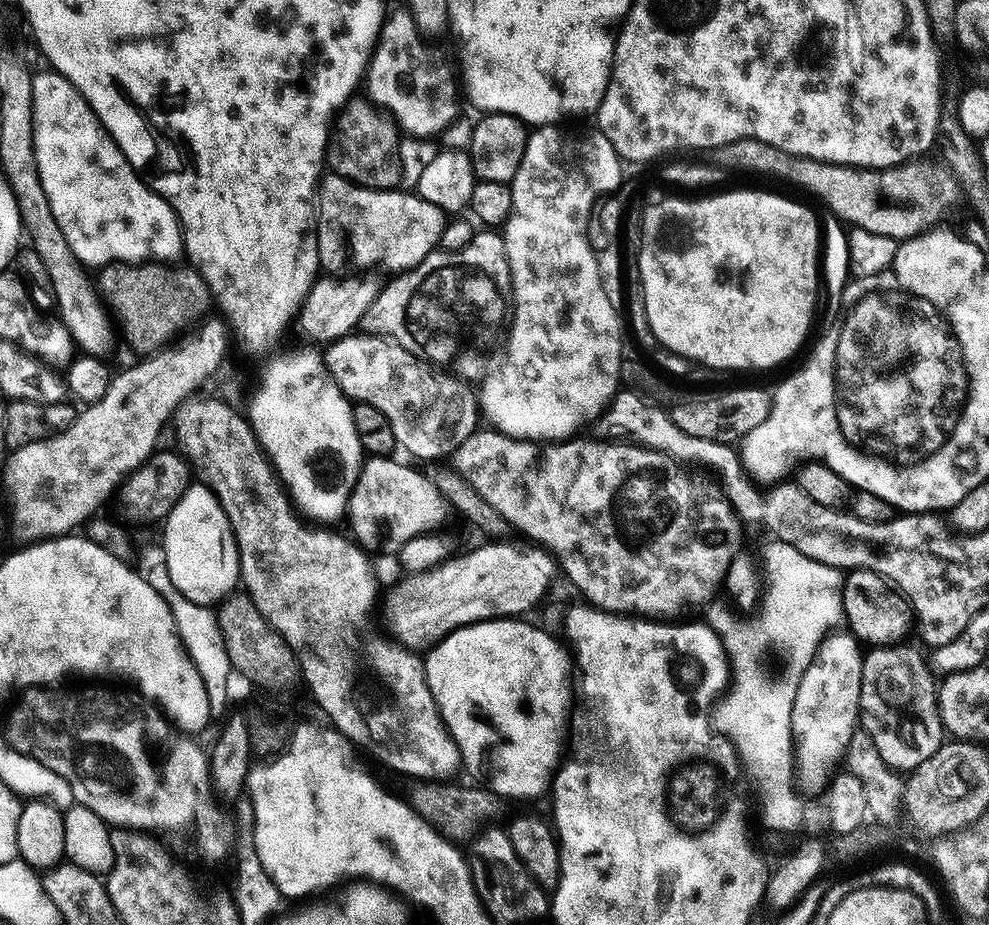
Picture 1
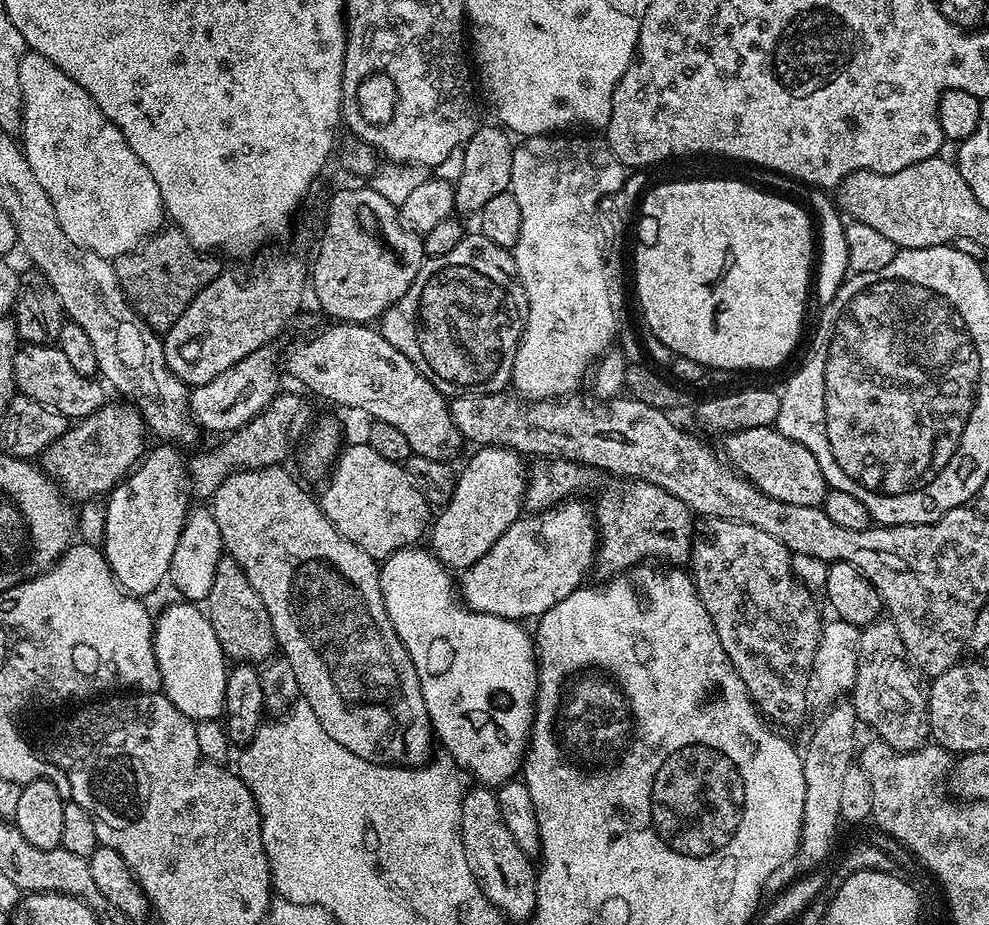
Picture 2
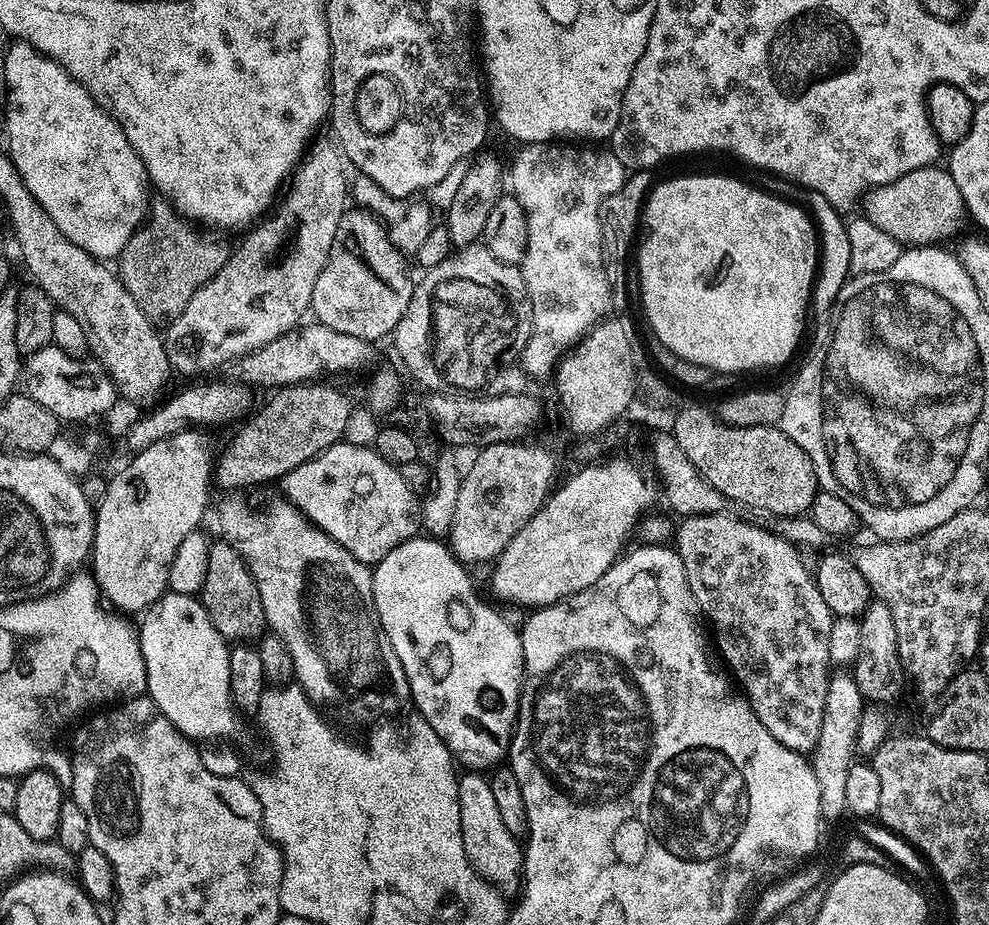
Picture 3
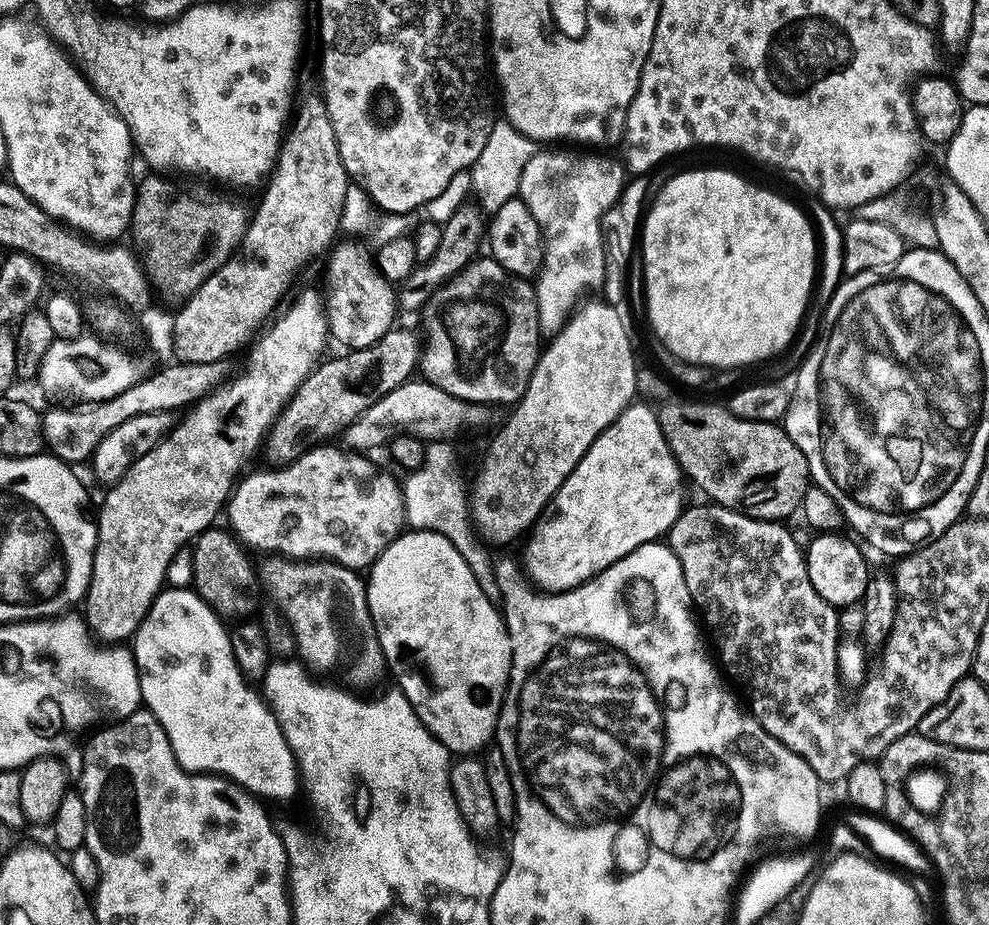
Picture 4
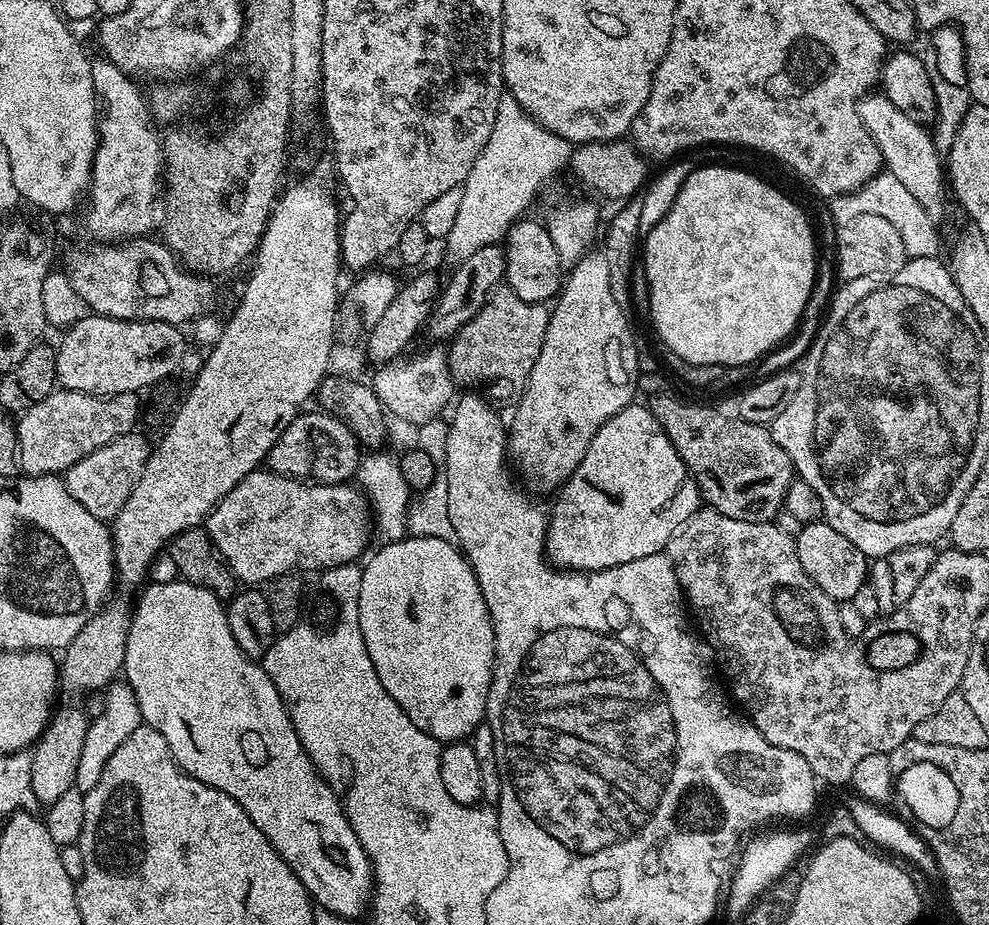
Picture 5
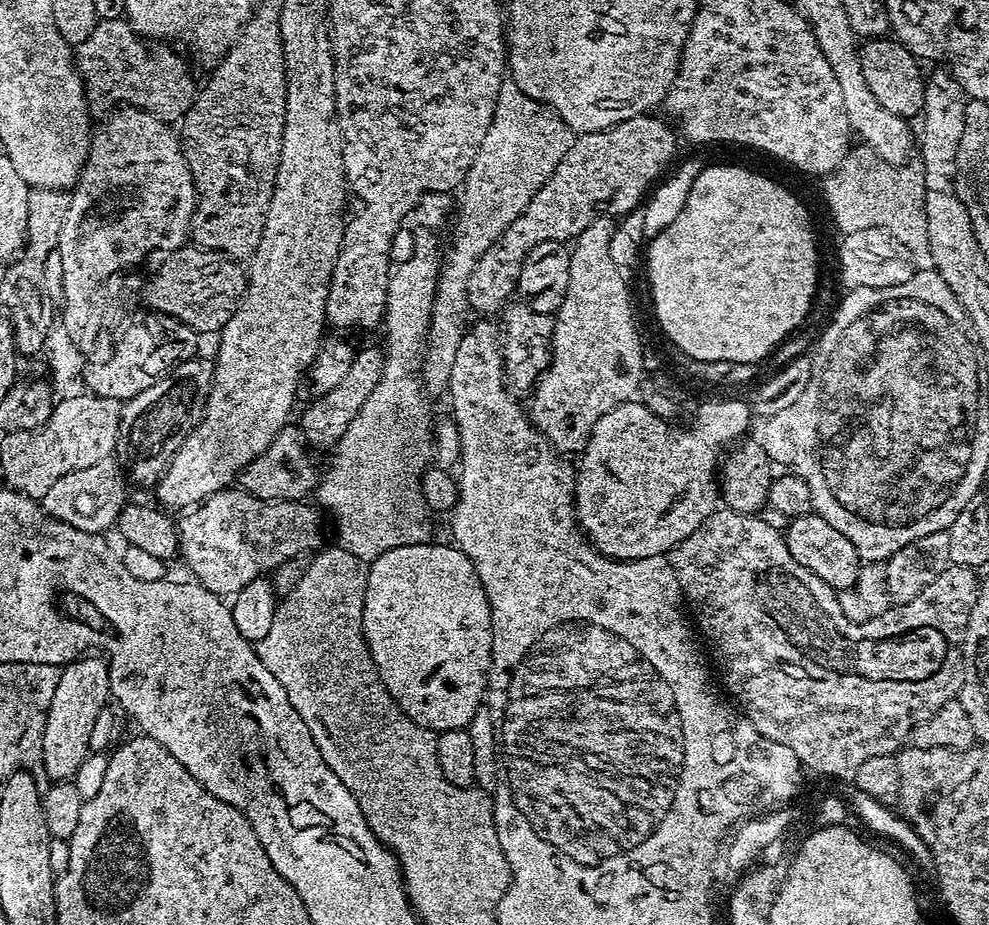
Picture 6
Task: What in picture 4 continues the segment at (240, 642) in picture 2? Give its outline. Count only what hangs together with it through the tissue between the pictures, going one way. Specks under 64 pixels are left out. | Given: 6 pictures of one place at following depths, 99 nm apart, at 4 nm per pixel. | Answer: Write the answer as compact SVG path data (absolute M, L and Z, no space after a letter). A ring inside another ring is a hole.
M213 526L200 533L193 543L191 554L194 564L193 587L200 596L212 608L212 611L220 616L236 614L238 618L251 615L253 609L257 609L256 584L258 588L258 574L250 566L246 555L247 551L236 539L235 535L220 526Z

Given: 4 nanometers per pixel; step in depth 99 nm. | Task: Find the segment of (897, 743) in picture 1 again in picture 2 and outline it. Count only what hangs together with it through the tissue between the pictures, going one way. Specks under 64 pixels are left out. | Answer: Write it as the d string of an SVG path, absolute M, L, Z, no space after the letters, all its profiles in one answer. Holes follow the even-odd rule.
M881 618L860 629L857 644L857 676L850 701L859 723L873 728L879 739L899 752L924 747L930 736L926 684L915 663L908 659L895 619Z

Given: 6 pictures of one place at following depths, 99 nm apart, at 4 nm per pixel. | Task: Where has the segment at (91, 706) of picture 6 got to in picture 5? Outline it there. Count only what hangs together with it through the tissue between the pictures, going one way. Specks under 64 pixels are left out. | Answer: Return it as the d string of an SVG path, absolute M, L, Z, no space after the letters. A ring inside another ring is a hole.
M109 599L85 624L80 625L78 634L68 643L63 653L64 664L59 665L58 680L68 688L81 688L84 692L107 689L115 676L121 675L126 658L128 627L132 624L130 604L124 600ZM60 708L51 713L46 727L41 731L39 743L30 752L30 786L36 804L54 804L58 798L62 798L62 794L66 794L66 790L76 787L76 771L82 758L82 746L86 742L89 723L89 717L84 717L80 708Z

